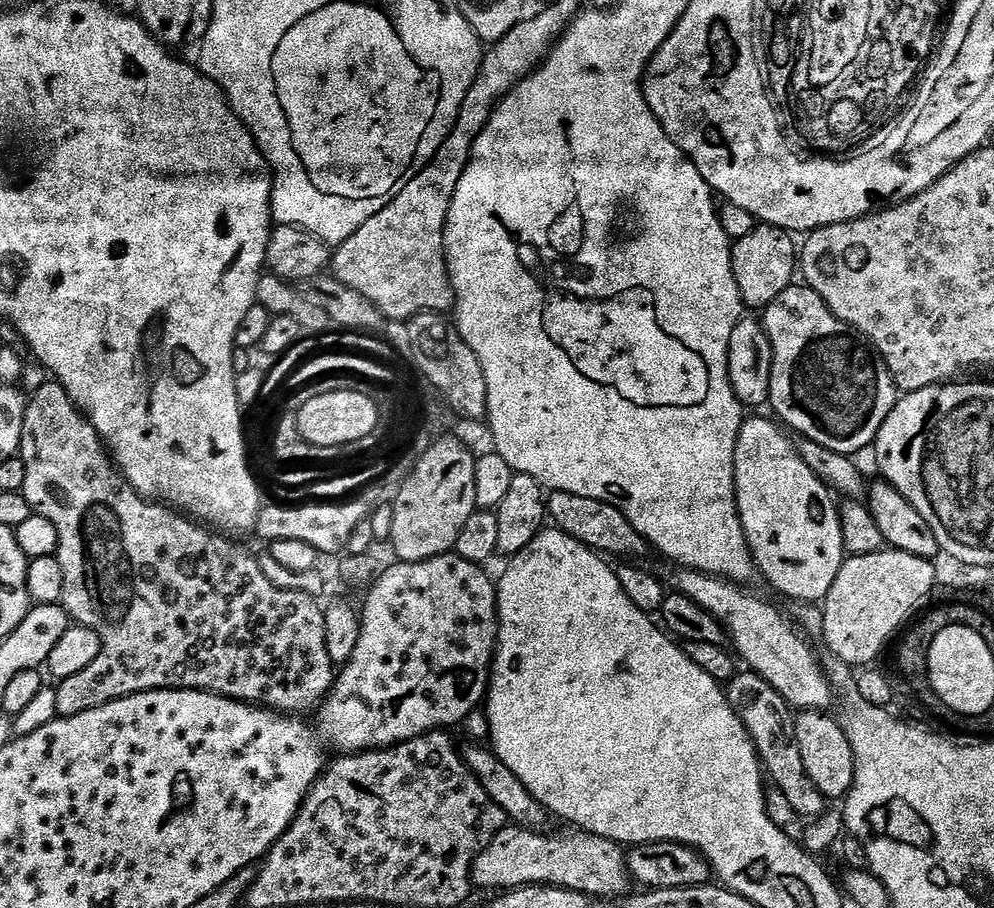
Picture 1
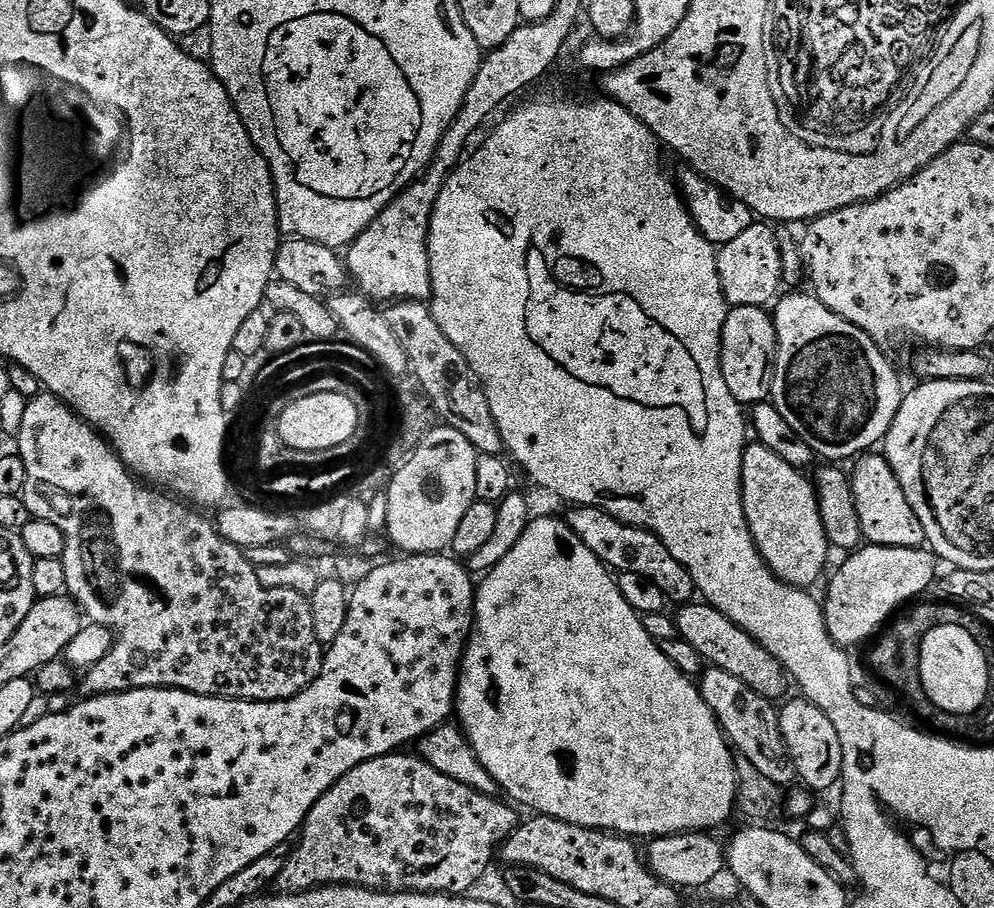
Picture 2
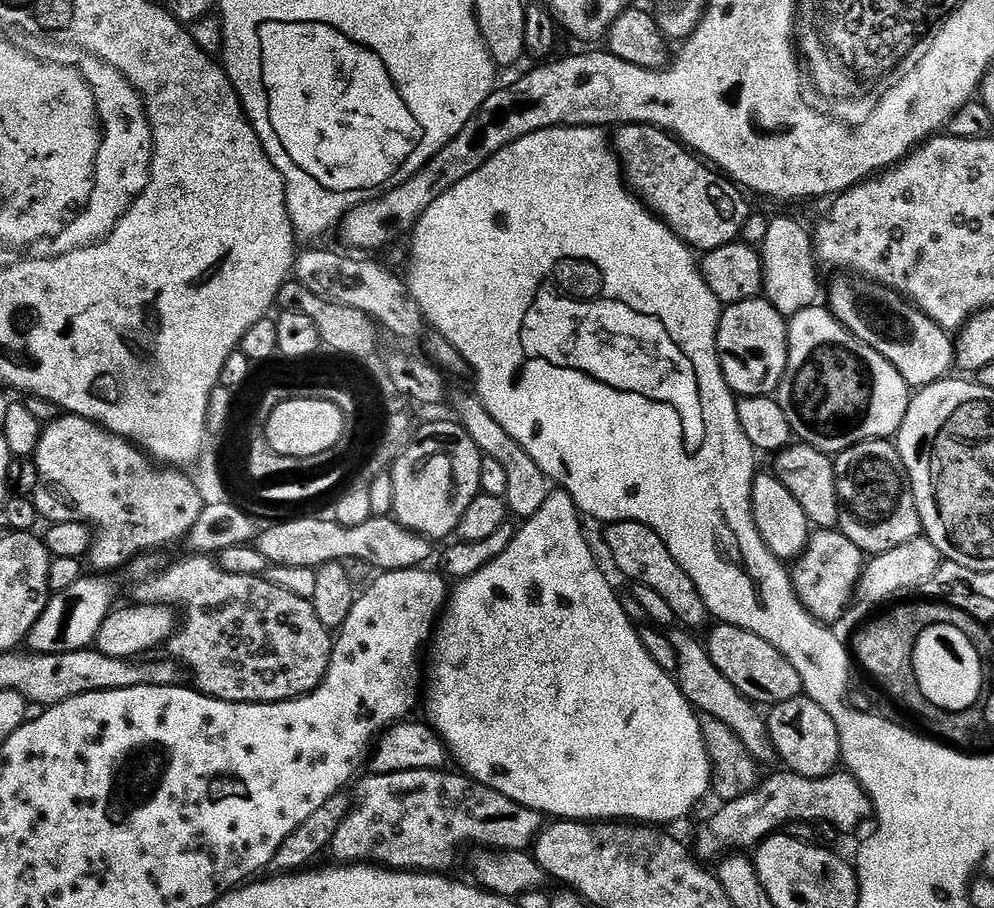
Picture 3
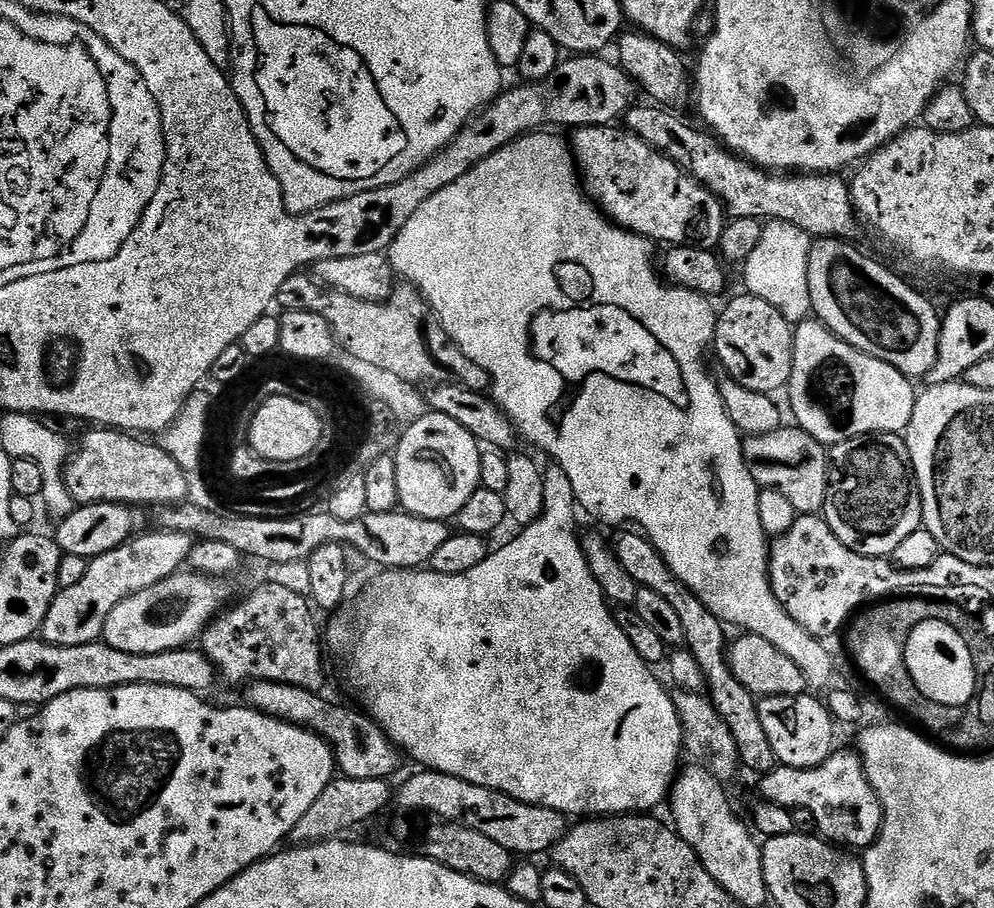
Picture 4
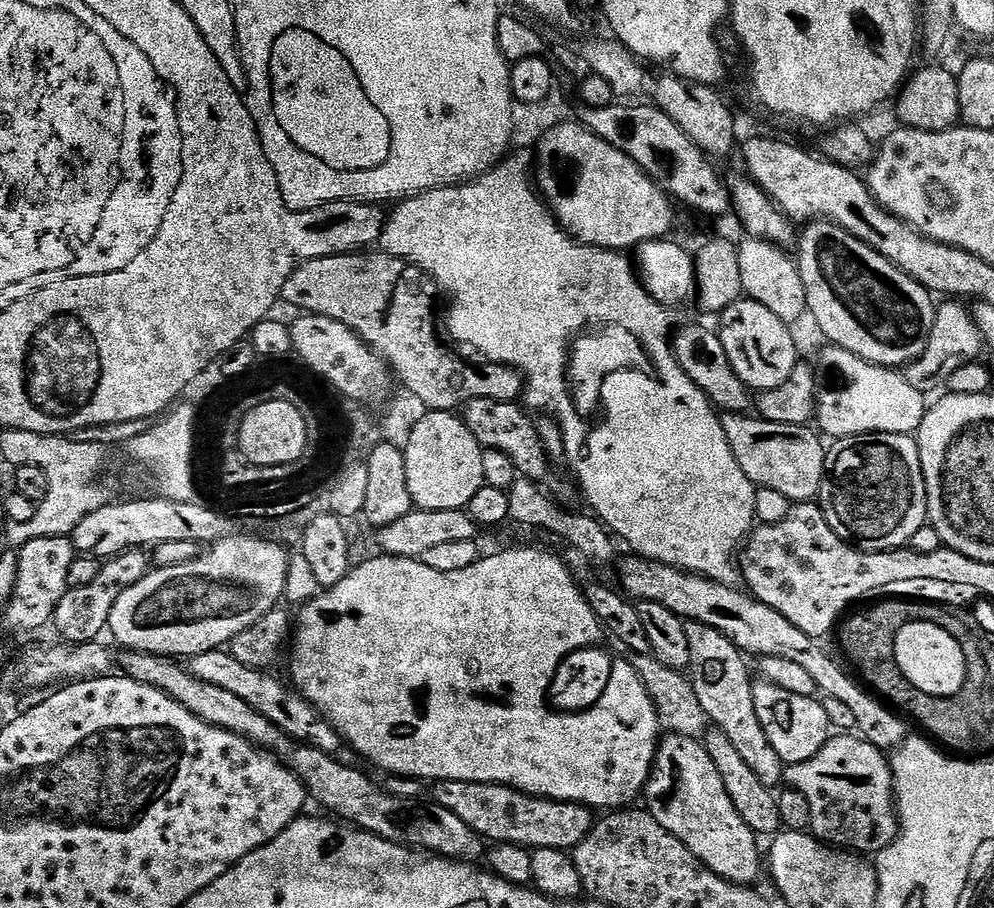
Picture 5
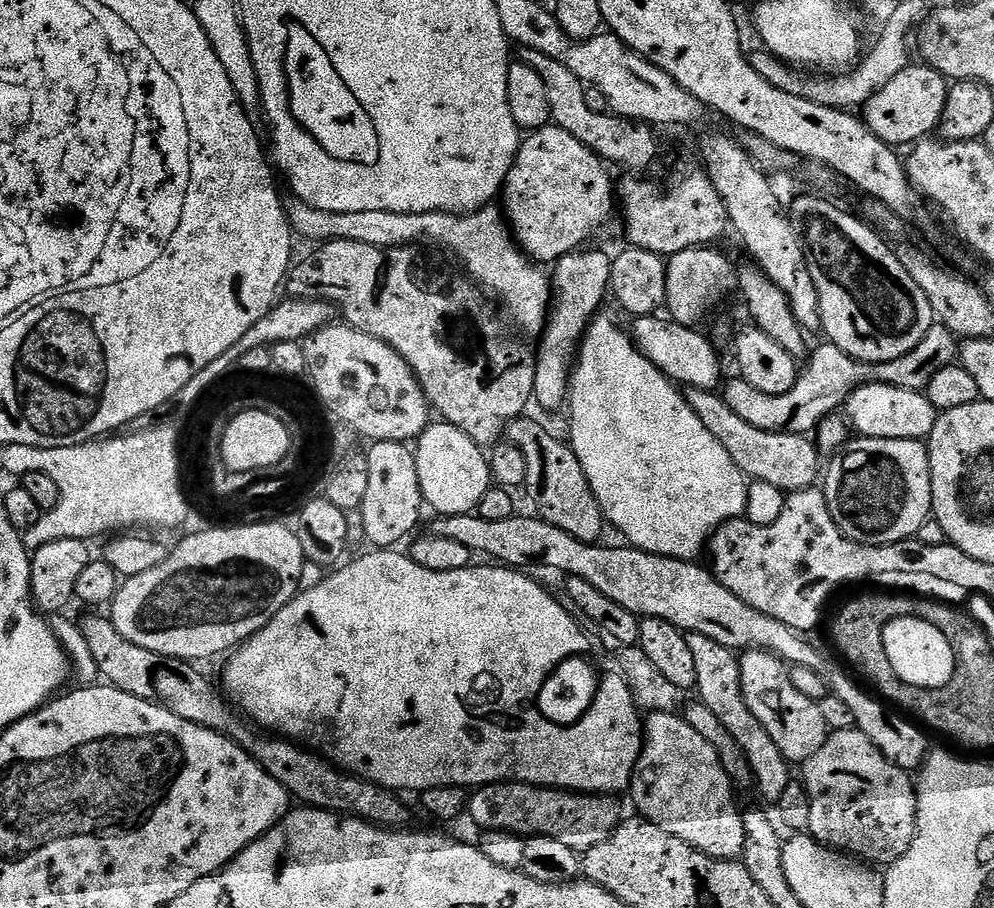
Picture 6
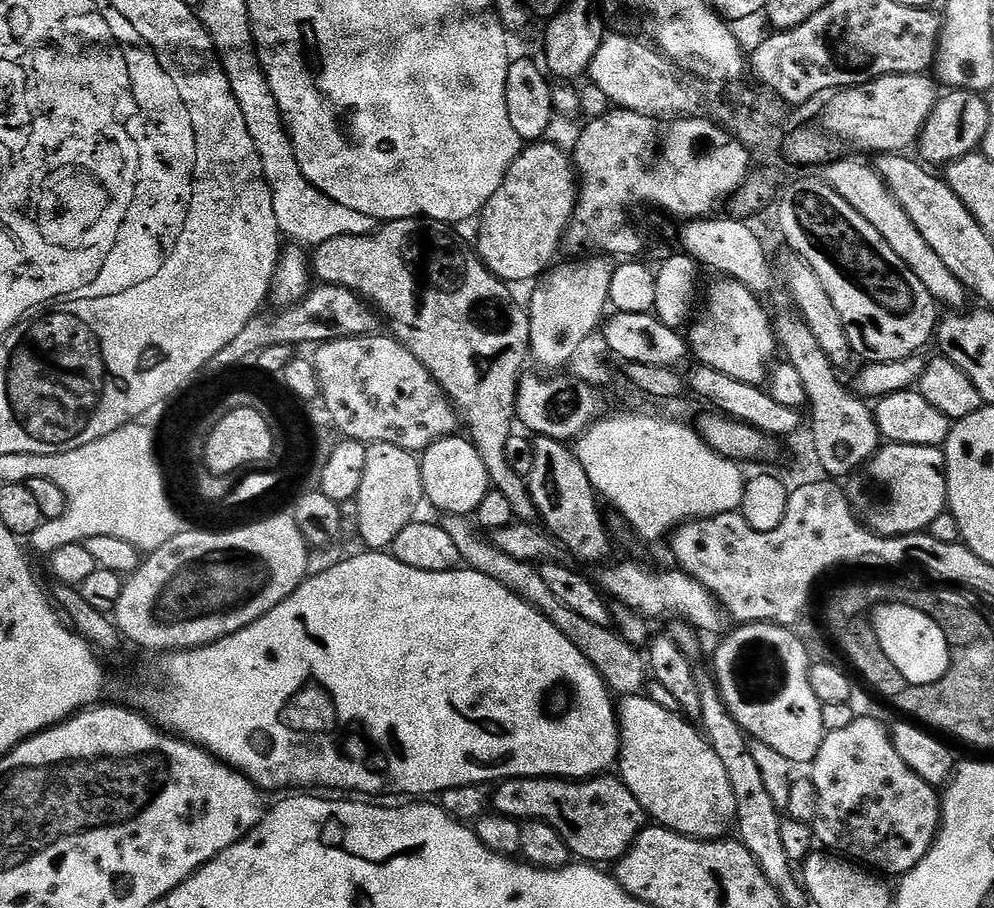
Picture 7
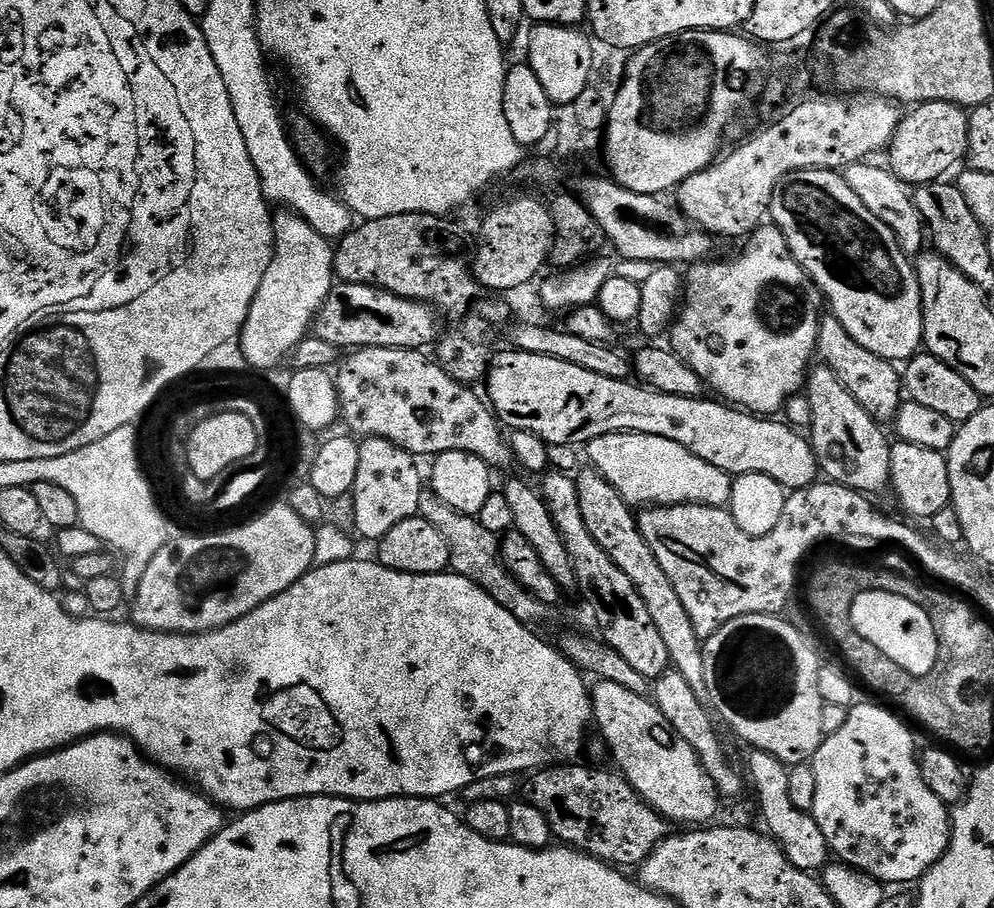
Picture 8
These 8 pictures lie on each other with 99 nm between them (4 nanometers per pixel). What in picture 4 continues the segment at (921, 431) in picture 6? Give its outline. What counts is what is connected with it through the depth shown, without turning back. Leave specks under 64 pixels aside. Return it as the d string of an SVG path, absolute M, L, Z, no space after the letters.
M807 318L795 325L792 373L786 385L786 393L792 399L795 423L820 444L835 446L859 436L903 433L914 414L918 395L917 389L912 389L912 384L913 381L902 375L894 365L850 346L819 320Z

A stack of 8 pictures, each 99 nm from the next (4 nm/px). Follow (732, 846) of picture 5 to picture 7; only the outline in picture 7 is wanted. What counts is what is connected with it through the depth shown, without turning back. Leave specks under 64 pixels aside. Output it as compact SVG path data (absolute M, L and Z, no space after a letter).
M641 694L638 696L626 696L619 701L618 719L620 721L620 759L618 761L618 776L624 781L624 784L638 798L638 802L648 813L649 817L659 827L669 828L672 832L681 832L683 836L695 836L698 840L718 840L725 835L727 828L733 827L736 819L736 803L734 802L734 790L730 790L730 778L726 778L726 770L722 767L722 761L718 759L718 754L709 746L708 739L704 736L703 731L695 723L687 724L685 717L680 712L671 712L658 706L651 696Z

